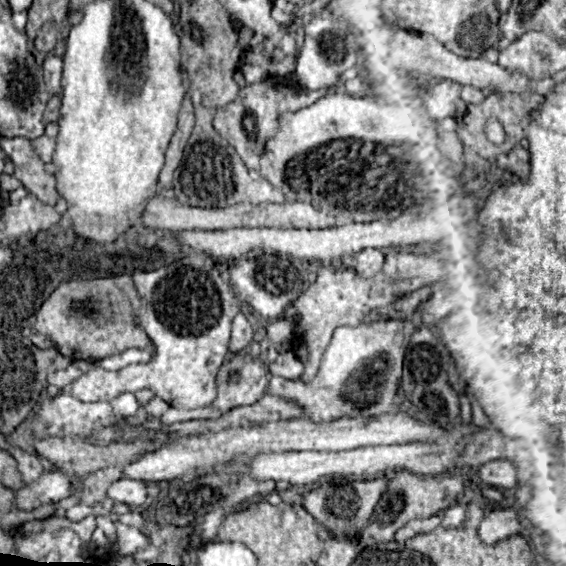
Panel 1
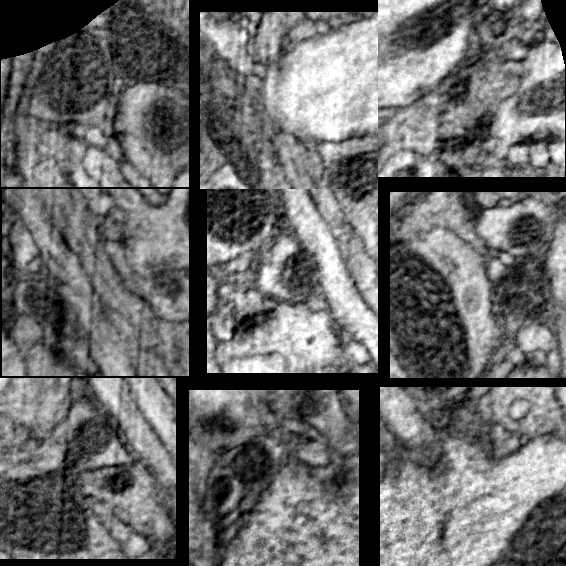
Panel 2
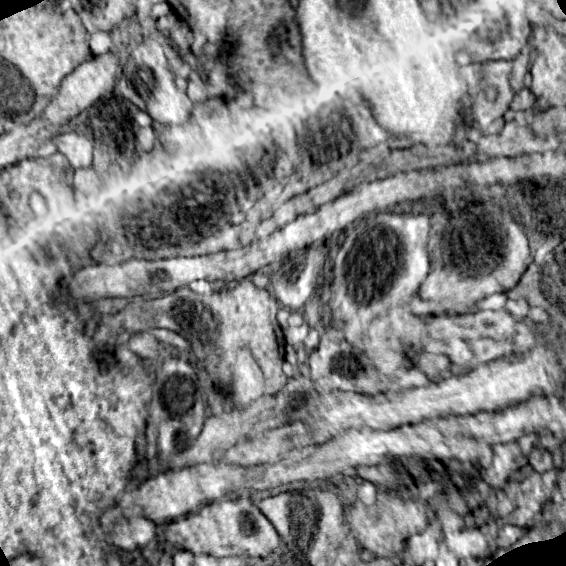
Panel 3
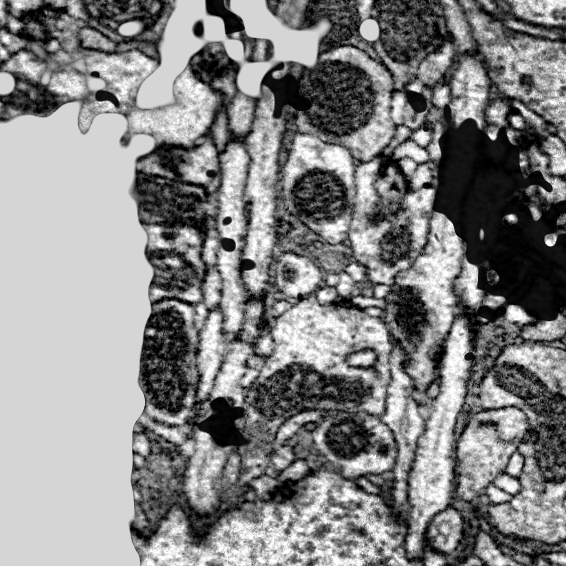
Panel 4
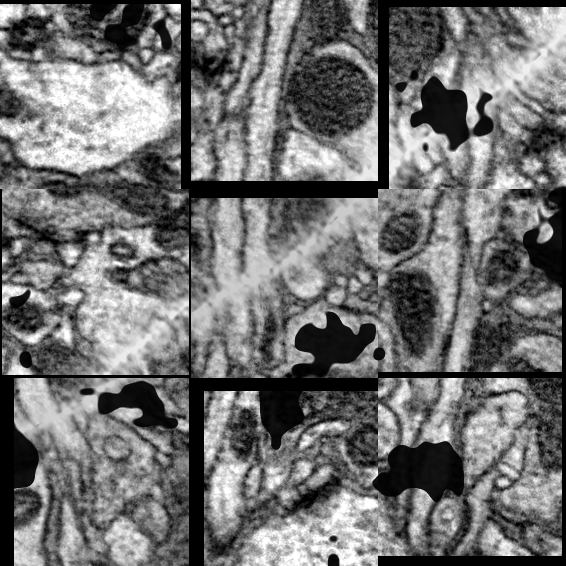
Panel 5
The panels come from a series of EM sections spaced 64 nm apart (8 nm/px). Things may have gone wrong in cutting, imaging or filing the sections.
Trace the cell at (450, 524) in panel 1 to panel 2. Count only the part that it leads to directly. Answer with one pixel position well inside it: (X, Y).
(137, 545)

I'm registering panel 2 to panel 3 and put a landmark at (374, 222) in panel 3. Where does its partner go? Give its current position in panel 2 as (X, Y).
(267, 190)

